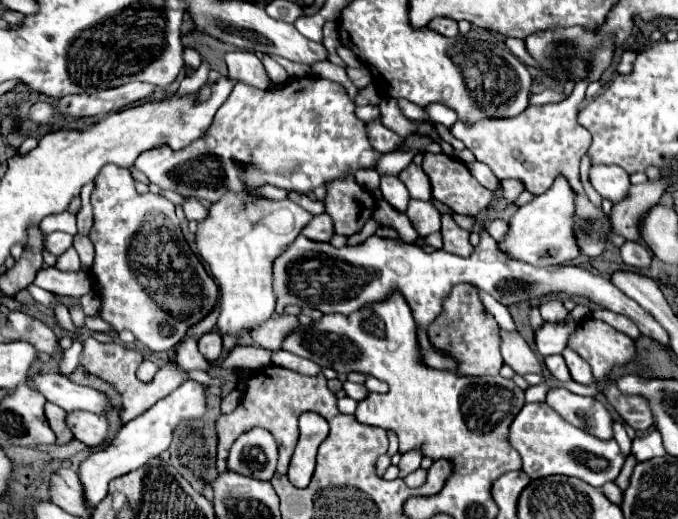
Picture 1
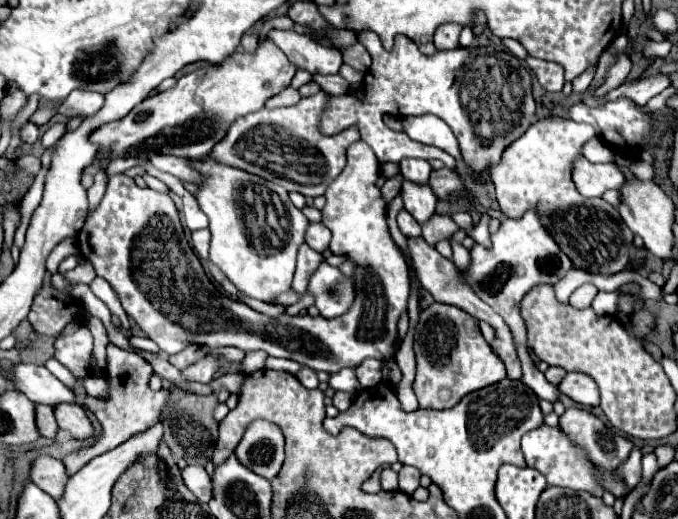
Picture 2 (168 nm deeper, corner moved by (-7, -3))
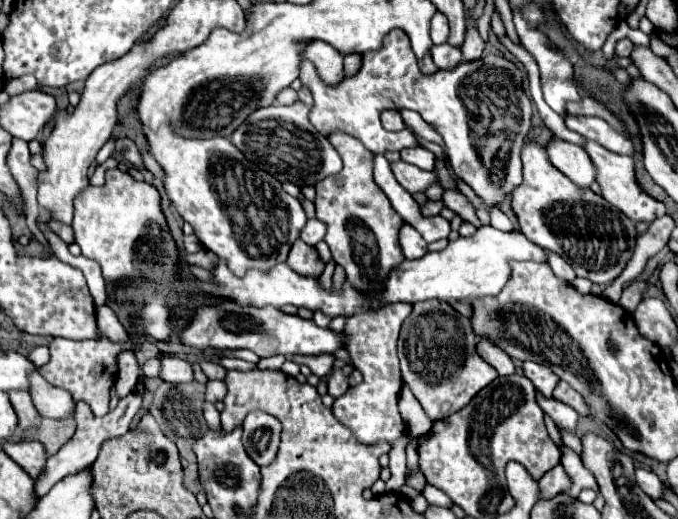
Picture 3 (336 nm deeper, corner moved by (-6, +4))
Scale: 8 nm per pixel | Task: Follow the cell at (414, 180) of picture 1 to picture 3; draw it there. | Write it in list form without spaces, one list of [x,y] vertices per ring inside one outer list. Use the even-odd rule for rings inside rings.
[[[410,147],[410,149],[402,149],[400,151],[402,155],[402,161],[410,163],[410,165],[416,165],[424,171],[432,171],[434,169],[434,153],[430,153],[428,149],[424,147]]]

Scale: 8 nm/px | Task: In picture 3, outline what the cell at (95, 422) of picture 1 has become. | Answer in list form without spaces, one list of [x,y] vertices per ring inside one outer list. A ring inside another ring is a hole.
[[[38,371],[30,373],[30,389],[28,389],[34,407],[42,417],[50,419],[66,419],[74,411],[74,401],[70,399],[70,393],[64,389],[58,389],[50,385]]]

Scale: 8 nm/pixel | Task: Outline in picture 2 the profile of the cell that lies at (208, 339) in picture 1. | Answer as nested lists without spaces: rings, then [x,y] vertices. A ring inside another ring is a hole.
[[[209,354],[209,356],[205,356],[201,362],[195,362],[193,366],[185,368],[183,374],[185,374],[189,380],[193,380],[193,382],[209,384],[211,378],[217,374],[217,370],[219,370],[219,356]]]

